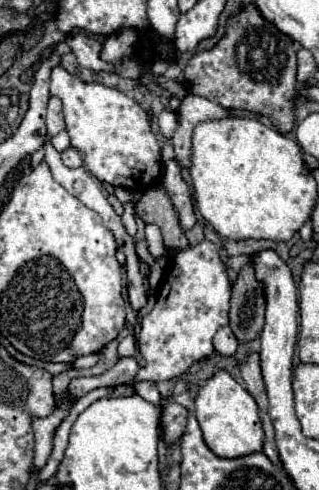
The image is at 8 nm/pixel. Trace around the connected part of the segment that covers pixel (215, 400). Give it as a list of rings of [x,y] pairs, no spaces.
[[[224,370],[216,372],[198,392],[194,414],[200,422],[206,446],[220,458],[240,458],[262,450],[264,430],[254,398]]]

